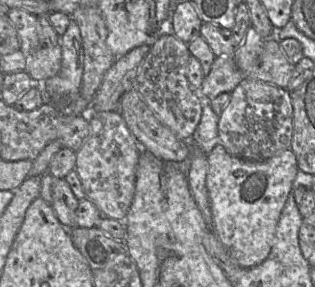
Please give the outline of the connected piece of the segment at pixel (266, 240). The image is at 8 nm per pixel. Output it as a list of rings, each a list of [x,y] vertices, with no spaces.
[[[217,144],[206,158],[213,231],[228,251],[230,262],[242,268],[253,268],[268,257],[273,246],[281,212],[299,171],[296,157],[288,149],[263,162],[250,162],[232,156]]]

